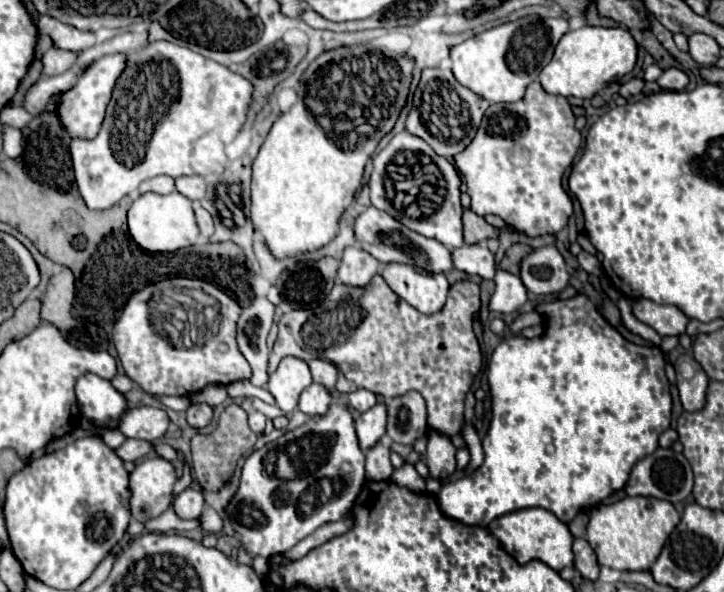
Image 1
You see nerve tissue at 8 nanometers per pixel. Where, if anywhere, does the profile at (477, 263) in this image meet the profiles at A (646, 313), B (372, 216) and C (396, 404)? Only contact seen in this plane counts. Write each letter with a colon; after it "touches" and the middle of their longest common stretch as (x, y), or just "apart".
A: apart
B: touches (451, 258)
C: apart

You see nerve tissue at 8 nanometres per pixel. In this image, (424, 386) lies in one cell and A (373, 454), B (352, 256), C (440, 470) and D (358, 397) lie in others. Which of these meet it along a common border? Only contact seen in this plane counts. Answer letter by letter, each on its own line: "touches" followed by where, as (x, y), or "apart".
A: apart
B: touches (356, 286)
C: touches (441, 433)
D: touches (364, 389)

